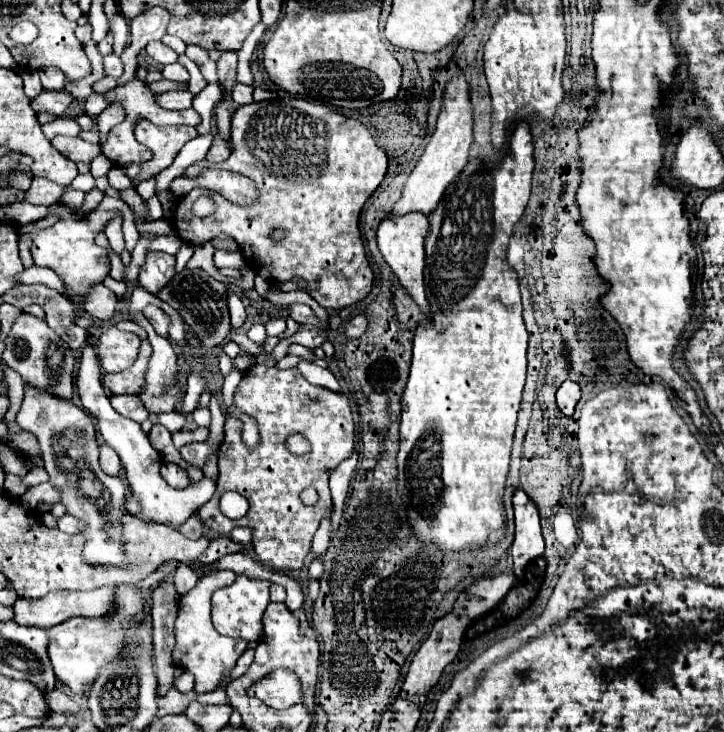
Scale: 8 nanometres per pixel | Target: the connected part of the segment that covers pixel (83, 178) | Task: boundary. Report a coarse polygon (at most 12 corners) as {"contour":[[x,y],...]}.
{"contour":[[90,173],[78,175],[70,187],[88,193],[96,187]]}

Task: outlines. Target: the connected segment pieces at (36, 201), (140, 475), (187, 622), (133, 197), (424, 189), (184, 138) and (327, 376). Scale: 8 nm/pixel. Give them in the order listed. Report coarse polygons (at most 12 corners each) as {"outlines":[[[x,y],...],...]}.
{"outlines":[[[32,179],[26,201],[54,205],[64,195],[50,179]],[[94,347],[76,377],[82,407],[118,453],[140,515],[172,529],[214,495],[216,483],[172,489],[160,453],[110,405]],[[214,571],[180,597],[172,661],[212,691],[244,639],[220,635],[210,597],[232,583]],[[134,187],[120,191],[122,201],[134,207],[142,219],[146,215],[146,203]],[[464,75],[390,215],[430,215],[466,167],[472,107]],[[138,123],[136,139],[154,153],[140,179],[170,167],[198,135],[190,125]],[[300,359],[298,373],[312,385],[340,391],[330,369]]]}

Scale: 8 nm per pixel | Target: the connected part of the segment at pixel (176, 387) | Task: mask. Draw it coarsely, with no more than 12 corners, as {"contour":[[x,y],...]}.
{"contour":[[144,315],[152,357],[138,393],[152,413],[176,411],[182,401],[178,355]]}

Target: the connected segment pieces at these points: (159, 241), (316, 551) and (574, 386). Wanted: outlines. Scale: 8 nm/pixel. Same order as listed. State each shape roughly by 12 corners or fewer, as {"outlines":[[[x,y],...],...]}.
{"outlines":[[[154,237],[150,251],[176,255],[182,247],[178,237]],[[330,515],[314,535],[310,559],[322,557],[330,545]],[[564,381],[556,393],[558,409],[572,415],[580,399],[580,387]]]}

